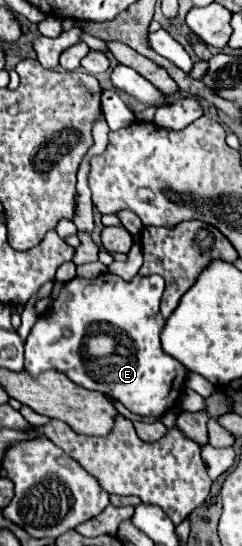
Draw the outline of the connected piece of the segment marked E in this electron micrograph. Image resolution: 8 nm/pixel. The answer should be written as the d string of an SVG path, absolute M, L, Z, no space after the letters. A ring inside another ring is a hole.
M101 273L95 279L75 277L63 283L61 293L47 309L47 313L39 315L33 325L27 341L25 341L25 371L31 375L39 375L47 369L57 369L65 373L75 385L81 385L89 391L99 391L103 395L111 395L121 401L133 415L143 419L157 419L173 409L179 401L179 395L185 389L187 369L179 365L173 357L167 357L159 347L159 333L165 327L165 319L159 313L159 301L163 295L165 283L161 275L135 275L131 281L123 281L113 273ZM91 335L109 335L115 341L115 349L111 355L89 359L89 351L85 347Z

